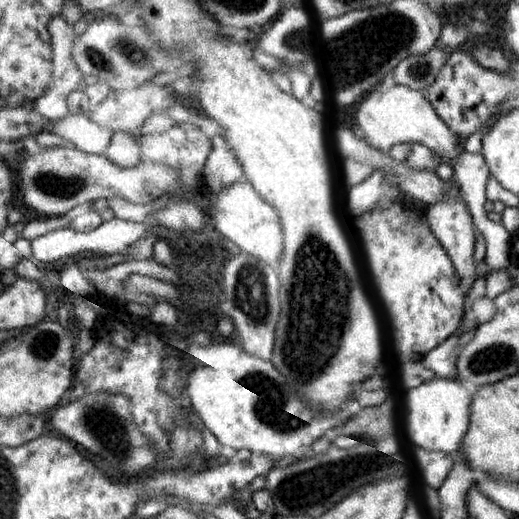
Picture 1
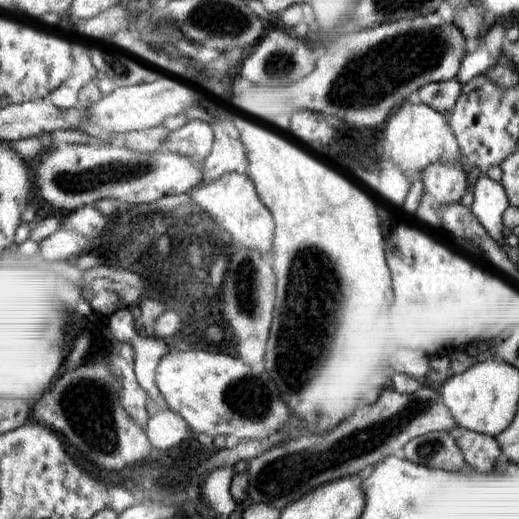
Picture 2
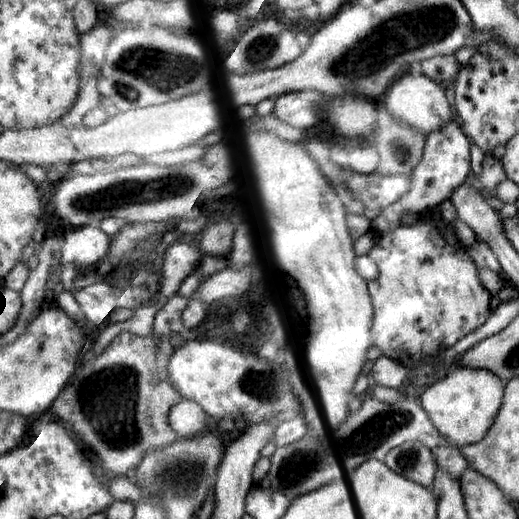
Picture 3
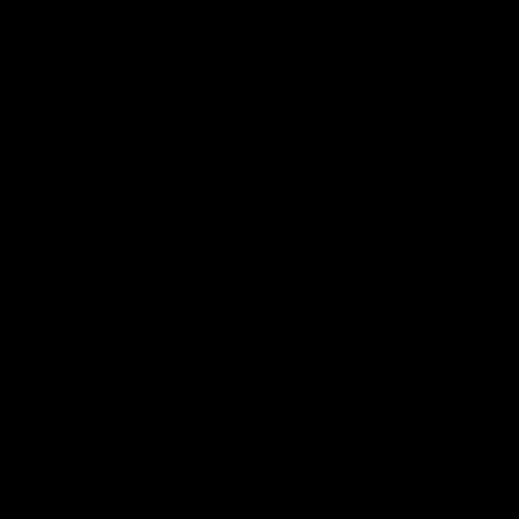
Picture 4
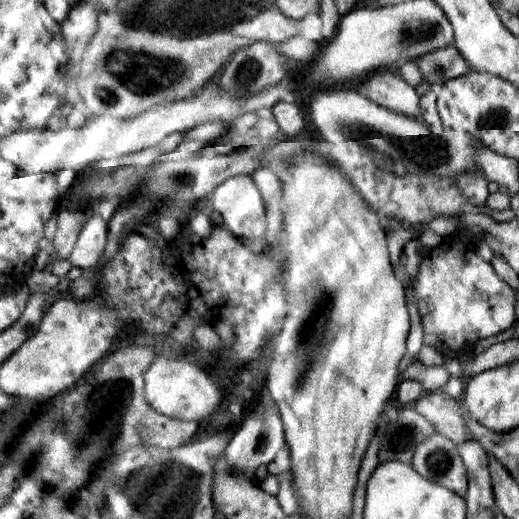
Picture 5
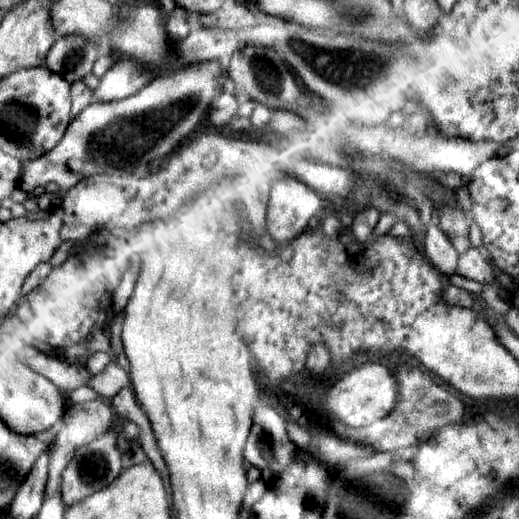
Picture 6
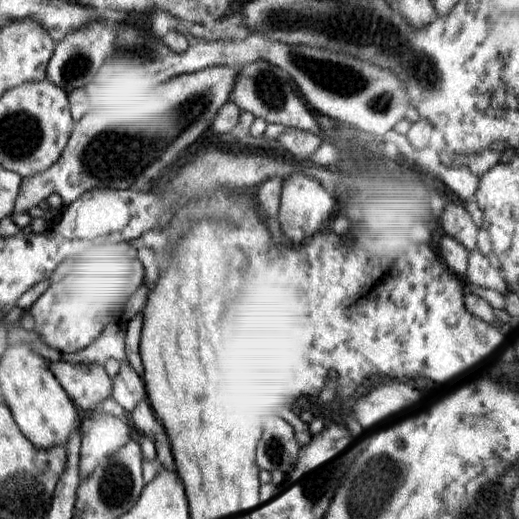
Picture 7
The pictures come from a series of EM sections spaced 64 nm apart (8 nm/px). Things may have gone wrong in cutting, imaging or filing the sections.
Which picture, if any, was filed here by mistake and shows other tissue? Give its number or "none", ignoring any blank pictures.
none

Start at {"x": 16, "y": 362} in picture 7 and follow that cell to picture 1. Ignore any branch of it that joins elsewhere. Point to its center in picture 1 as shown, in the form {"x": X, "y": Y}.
{"x": 435, "y": 417}

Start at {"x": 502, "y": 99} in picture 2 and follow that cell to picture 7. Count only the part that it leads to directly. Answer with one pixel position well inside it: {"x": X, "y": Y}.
{"x": 28, "y": 126}

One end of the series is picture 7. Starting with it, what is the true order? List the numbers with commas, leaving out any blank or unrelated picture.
7, 6, 5, 3, 2, 1

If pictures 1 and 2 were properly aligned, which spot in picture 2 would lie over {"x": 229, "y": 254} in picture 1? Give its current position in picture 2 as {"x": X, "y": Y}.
{"x": 227, "y": 253}

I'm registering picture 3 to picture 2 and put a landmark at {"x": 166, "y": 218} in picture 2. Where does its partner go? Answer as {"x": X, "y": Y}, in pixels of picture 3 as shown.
{"x": 200, "y": 211}

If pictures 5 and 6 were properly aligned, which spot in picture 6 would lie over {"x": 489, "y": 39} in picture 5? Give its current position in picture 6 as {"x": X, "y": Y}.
{"x": 17, "y": 32}

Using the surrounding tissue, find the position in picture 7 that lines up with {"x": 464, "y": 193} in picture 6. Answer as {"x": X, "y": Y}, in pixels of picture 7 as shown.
{"x": 475, "y": 198}

